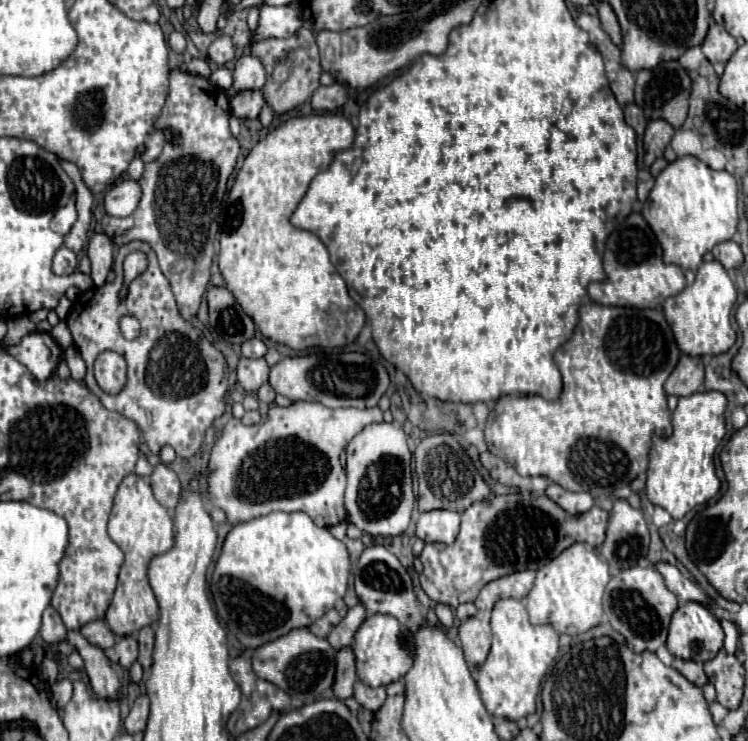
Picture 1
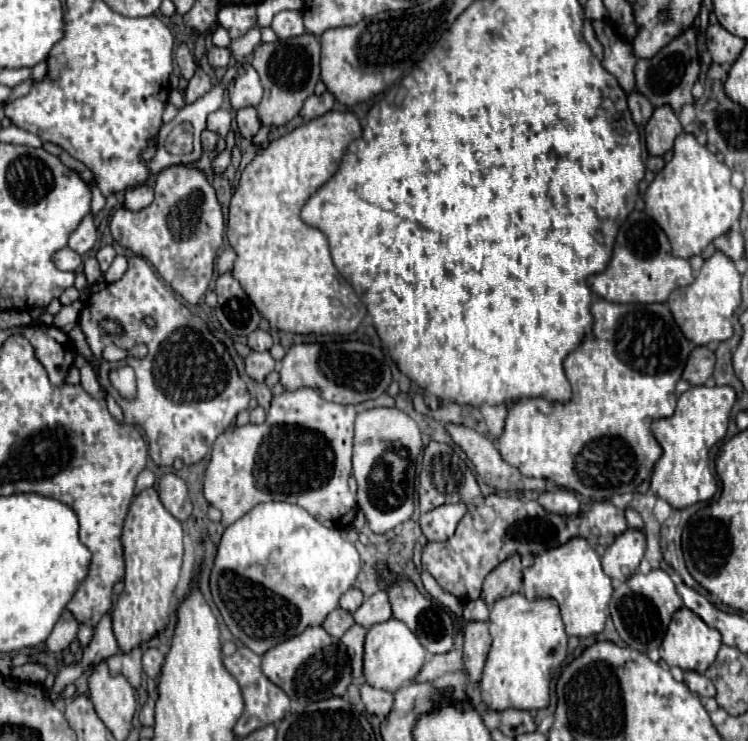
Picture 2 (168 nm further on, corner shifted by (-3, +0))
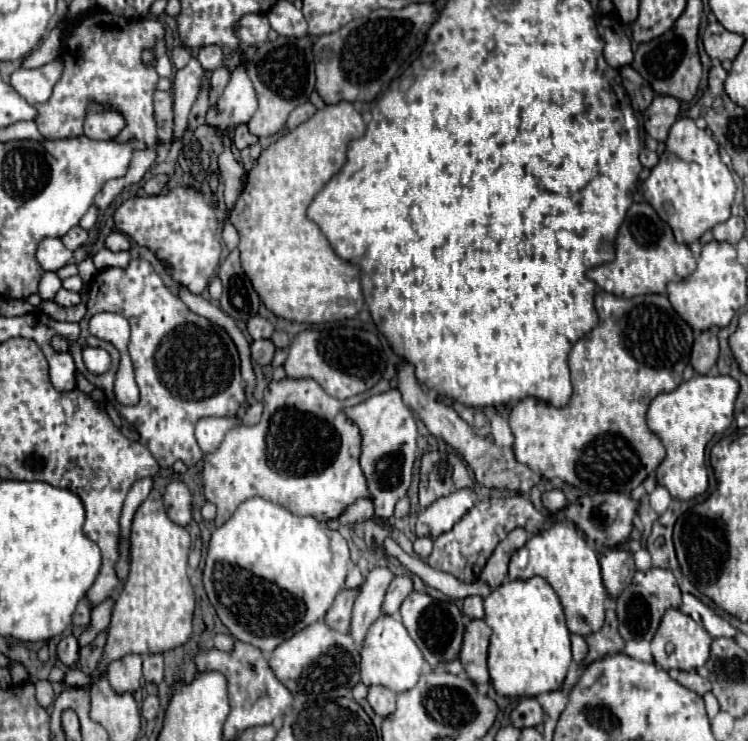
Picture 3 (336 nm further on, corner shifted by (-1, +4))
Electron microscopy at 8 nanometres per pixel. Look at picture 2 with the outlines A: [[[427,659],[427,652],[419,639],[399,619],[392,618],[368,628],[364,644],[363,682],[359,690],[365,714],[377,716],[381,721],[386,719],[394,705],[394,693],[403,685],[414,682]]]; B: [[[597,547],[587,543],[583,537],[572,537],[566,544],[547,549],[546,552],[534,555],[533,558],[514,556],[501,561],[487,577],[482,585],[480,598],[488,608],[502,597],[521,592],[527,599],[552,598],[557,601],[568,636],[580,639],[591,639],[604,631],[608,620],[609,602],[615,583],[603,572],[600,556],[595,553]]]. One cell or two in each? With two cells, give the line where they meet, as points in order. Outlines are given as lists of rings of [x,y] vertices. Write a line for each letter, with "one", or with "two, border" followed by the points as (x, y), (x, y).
A: two, border (363, 681), (378, 688), (393, 693)
B: two, border (531, 559), (530, 563), (521, 571), (522, 583), (520, 591)

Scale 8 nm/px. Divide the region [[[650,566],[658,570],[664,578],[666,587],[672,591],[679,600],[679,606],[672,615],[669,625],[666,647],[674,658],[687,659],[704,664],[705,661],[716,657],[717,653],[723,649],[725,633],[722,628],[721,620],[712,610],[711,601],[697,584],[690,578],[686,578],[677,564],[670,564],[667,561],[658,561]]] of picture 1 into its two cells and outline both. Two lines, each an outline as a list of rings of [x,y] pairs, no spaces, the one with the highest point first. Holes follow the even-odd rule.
[[[658,561],[650,566],[658,570],[664,578],[666,587],[672,591],[679,604],[689,603],[690,601],[699,601],[699,603],[710,604],[710,598],[697,584],[690,578],[686,578],[677,564],[670,564],[667,561]]]
[[[699,601],[679,604],[672,615],[665,644],[674,658],[704,664],[705,661],[716,657],[717,653],[723,649],[725,633],[722,621],[715,615],[712,608],[712,605],[699,603]]]

